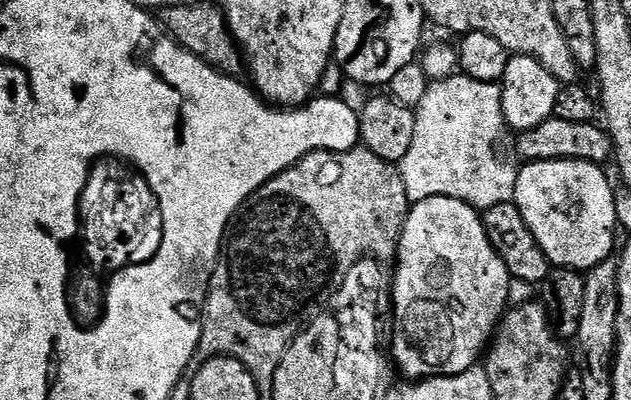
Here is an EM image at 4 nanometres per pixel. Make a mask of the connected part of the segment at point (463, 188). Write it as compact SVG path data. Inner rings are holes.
M463 76L431 81L414 113L411 144L404 158L398 162L398 173L404 188L403 197L407 203L415 204L432 197L449 197L462 201L475 211L485 212L492 206L513 201L517 169L504 164L496 150L496 142L504 131L500 88L497 85L482 84L479 80Z

